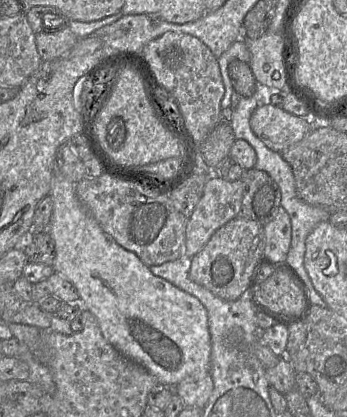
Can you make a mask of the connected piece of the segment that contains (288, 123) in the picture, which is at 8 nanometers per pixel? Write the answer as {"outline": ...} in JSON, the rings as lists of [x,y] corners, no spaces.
{"outline":[[[264,101],[253,111],[250,127],[256,137],[271,151],[281,153],[304,139],[313,129],[307,118],[290,114]]]}

